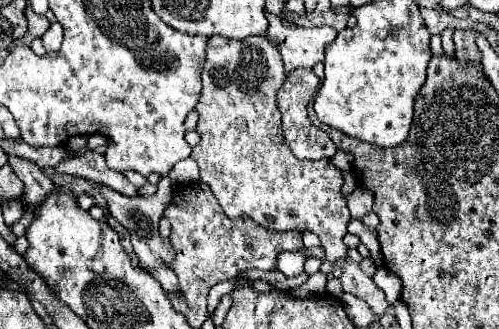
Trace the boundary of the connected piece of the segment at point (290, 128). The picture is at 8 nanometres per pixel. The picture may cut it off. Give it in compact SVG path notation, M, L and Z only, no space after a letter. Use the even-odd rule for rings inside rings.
M297 68L293 72L287 74L285 84L281 84L279 92L277 92L277 106L281 108L281 116L283 116L283 134L285 140L291 148L291 152L301 158L301 160L321 160L321 158L333 158L337 152L337 146L333 144L333 140L319 130L307 116L307 104L315 92L315 88L319 86L319 78L313 74L313 70L309 68Z

